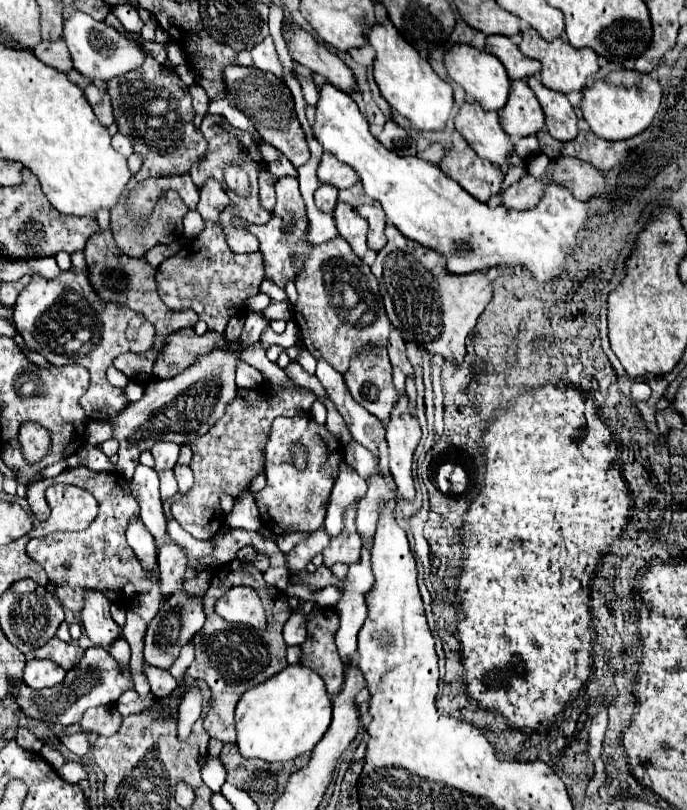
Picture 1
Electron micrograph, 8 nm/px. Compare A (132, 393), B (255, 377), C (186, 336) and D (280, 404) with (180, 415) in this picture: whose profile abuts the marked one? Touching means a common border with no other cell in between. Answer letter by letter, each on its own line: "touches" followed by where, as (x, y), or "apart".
A: touches (141, 397)
B: touches (234, 375)
C: touches (178, 372)
D: touches (215, 421)

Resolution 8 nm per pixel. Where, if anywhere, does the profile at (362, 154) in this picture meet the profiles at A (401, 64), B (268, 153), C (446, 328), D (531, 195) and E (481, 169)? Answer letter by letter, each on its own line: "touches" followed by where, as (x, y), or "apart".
A: apart
B: apart
C: touches (433, 250)
D: touches (536, 204)
E: touches (461, 185)

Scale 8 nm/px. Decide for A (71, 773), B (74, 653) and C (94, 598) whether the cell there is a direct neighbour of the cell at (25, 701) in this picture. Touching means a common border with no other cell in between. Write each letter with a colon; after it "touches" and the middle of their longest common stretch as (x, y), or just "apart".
A: apart
B: touches (79, 662)
C: touches (101, 646)

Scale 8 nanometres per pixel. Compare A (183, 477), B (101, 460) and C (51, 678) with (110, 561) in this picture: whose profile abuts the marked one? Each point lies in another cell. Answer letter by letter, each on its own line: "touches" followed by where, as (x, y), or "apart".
A: apart
B: touches (99, 472)
C: apart

